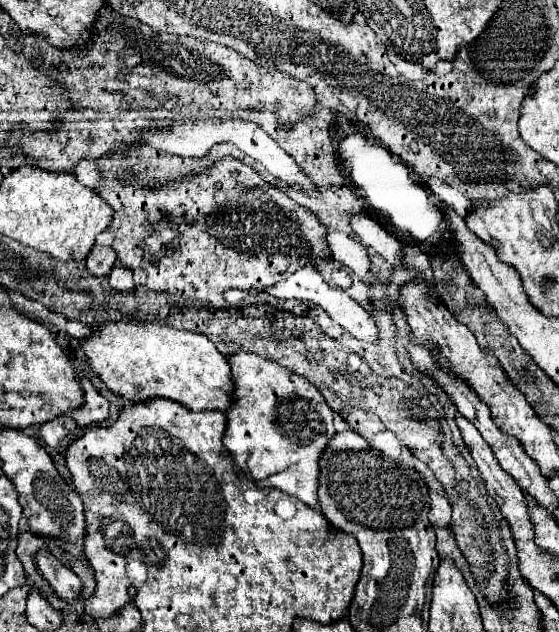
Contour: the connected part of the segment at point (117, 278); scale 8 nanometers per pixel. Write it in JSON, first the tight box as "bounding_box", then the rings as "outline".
{"bounding_box":[108,268,134,290],"outline":[[[112,268],[112,272],[108,274],[108,282],[114,290],[130,290],[134,286],[132,282],[132,272],[128,268]]]}

